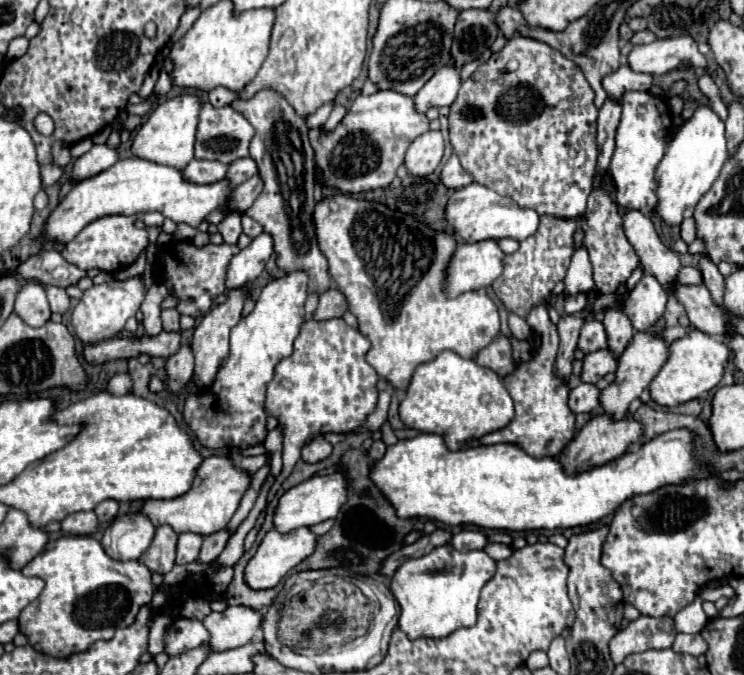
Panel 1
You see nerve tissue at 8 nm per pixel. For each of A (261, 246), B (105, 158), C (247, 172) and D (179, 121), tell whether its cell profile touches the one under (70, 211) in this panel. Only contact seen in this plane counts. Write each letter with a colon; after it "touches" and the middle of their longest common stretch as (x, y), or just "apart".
A: apart
B: touches (99, 172)
C: touches (230, 182)
D: touches (158, 163)

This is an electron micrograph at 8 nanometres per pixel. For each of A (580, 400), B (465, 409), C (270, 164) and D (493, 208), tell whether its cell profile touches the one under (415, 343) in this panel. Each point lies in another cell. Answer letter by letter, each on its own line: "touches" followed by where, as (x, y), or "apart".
A: apart
B: touches (433, 359)
C: touches (318, 246)
D: touches (456, 236)

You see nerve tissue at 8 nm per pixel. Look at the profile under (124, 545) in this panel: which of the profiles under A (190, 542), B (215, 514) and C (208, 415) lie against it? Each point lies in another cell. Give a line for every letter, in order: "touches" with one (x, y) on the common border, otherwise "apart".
A: apart
B: touches (149, 518)
C: apart

